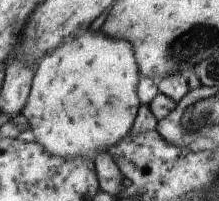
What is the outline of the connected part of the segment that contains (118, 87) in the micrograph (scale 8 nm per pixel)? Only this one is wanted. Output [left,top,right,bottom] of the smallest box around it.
[22,29,141,163]

